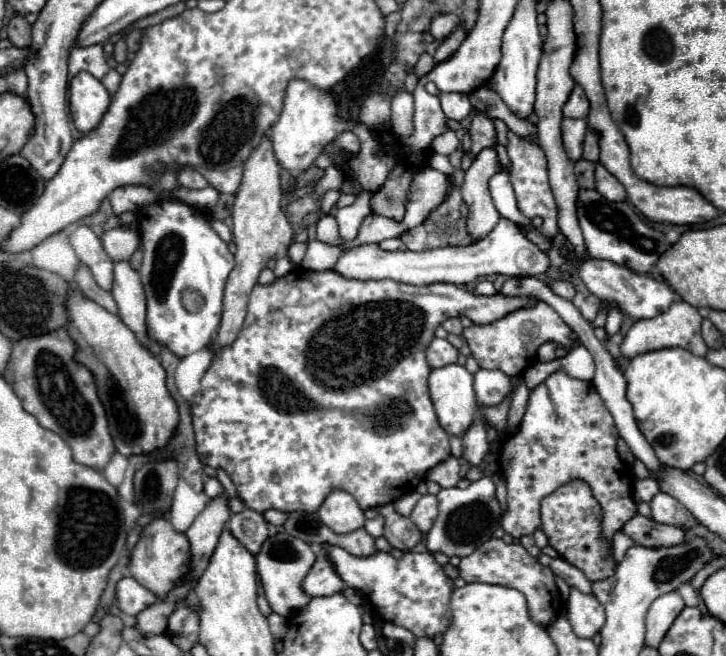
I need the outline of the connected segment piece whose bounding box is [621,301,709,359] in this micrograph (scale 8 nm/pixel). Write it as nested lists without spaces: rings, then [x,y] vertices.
[[[677,301],[665,313],[659,313],[657,317],[637,321],[629,329],[629,333],[621,345],[621,353],[631,359],[631,357],[635,357],[639,353],[647,353],[647,351],[657,351],[657,349],[665,349],[665,347],[683,347],[697,357],[705,357],[709,349],[701,337],[701,321],[703,321],[703,317],[699,315],[699,311],[693,305],[689,305],[685,301]]]

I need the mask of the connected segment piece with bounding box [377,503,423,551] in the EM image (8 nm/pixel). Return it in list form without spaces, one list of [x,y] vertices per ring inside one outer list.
[[[393,503],[383,505],[377,509],[383,517],[385,517],[385,539],[399,551],[409,551],[413,549],[421,539],[421,531],[413,525],[413,521],[409,517],[399,515],[393,509]]]

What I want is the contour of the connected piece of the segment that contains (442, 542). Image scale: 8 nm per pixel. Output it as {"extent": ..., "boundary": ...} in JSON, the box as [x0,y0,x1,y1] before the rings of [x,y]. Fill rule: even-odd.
{"extent":[425,475,501,557],"boundary":[[[489,475],[481,477],[479,481],[473,481],[467,489],[459,487],[441,489],[437,499],[439,499],[439,515],[431,531],[425,535],[425,545],[429,553],[433,555],[443,553],[447,557],[453,555],[467,557],[493,537],[493,531],[501,521],[501,509],[495,499],[495,484]]]}

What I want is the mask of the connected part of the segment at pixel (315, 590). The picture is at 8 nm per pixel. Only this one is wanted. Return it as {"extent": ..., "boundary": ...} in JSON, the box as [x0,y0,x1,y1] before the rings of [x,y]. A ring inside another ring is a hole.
{"extent":[301,551,345,597],"boundary":[[[319,551],[315,565],[307,573],[307,577],[305,577],[305,581],[303,581],[301,587],[303,587],[303,591],[309,597],[317,597],[317,595],[333,595],[337,591],[343,591],[345,583],[335,573],[335,569],[329,563],[325,551]]]}

